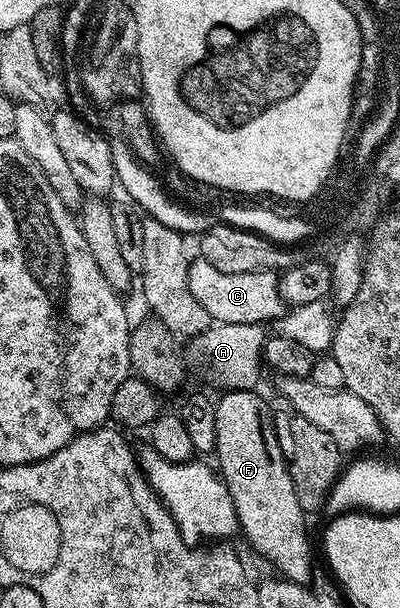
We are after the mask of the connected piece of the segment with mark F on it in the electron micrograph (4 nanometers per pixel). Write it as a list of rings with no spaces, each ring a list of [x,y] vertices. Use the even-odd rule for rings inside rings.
[[[258,390],[223,391],[215,404],[217,413],[217,445],[214,458],[219,458],[218,474],[233,497],[235,512],[239,518],[241,535],[251,542],[251,547],[263,559],[268,559],[276,567],[278,574],[293,583],[310,584],[311,579],[311,539],[307,536],[308,516],[297,501],[295,486],[291,480],[288,456],[281,449],[275,432],[272,408],[267,407]]]

